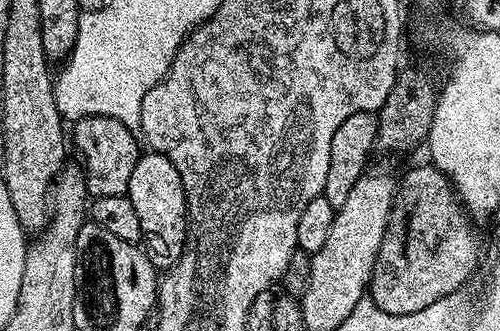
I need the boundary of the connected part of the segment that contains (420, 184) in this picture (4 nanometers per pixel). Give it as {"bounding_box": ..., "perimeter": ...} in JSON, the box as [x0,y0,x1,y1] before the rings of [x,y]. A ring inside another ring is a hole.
{"bounding_box":[369,163,479,315],"perimeter":[[[433,163],[425,164],[408,170],[397,182],[389,225],[370,276],[369,298],[392,315],[424,311],[436,299],[462,288],[479,268],[475,222],[458,200],[450,178]]]}

